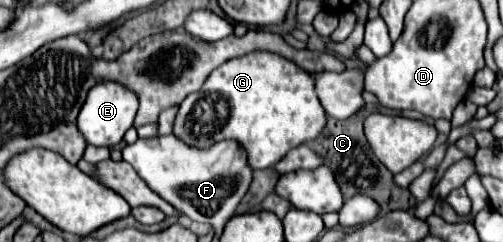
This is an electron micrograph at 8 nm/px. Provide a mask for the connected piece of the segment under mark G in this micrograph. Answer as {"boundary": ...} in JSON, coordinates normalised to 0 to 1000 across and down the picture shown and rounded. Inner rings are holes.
{"boundary":[[[503,215],[503,231],[479,231],[447,256],[439,281],[423,289],[416,339],[388,388],[376,388],[348,479],[344,554],[392,612],[419,612],[439,579],[467,579],[491,628],[491,678],[499,702],[527,702],[551,678],[575,620],[590,612],[602,587],[614,587],[638,554],[650,479],[630,413],[622,322],[614,298],[598,298],[586,264],[575,264],[563,231],[543,231],[539,215]]]}

